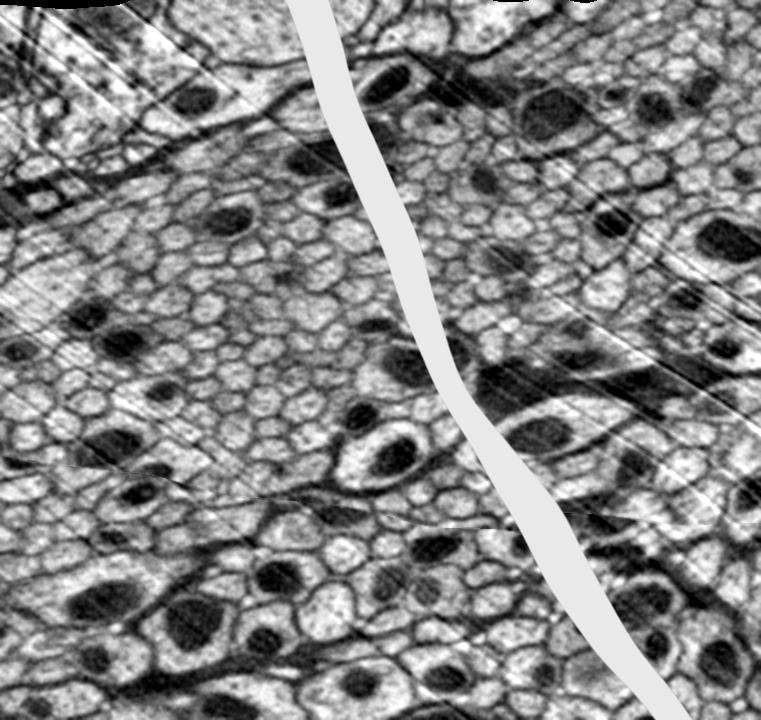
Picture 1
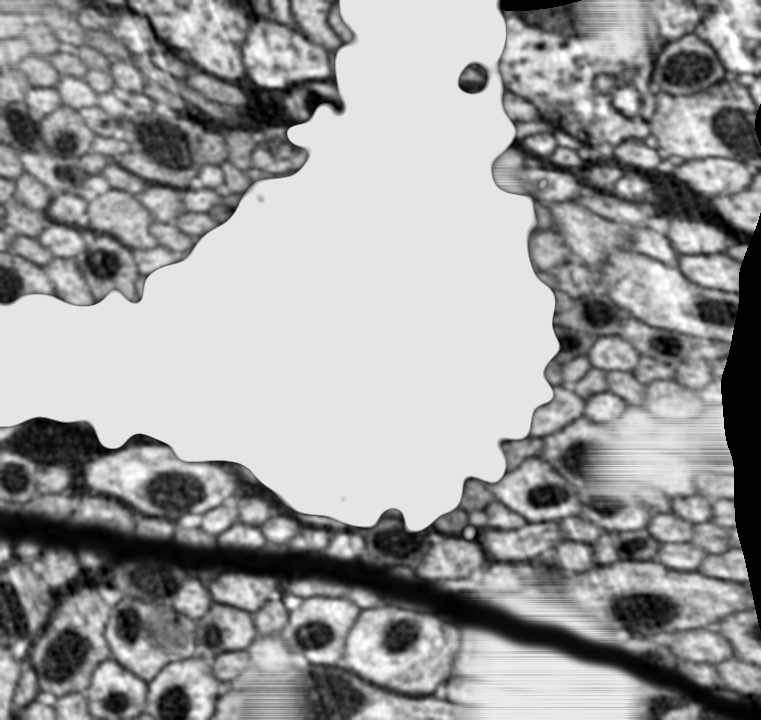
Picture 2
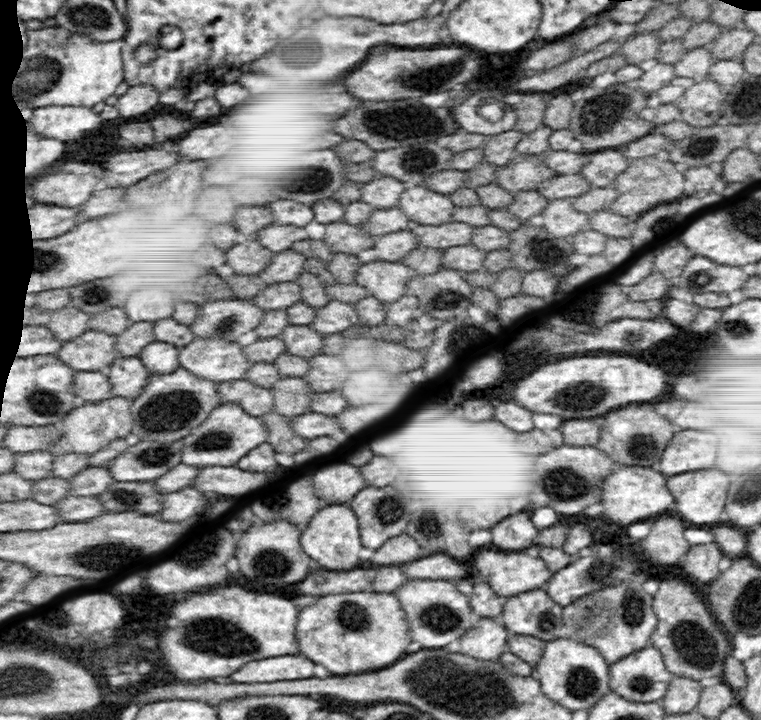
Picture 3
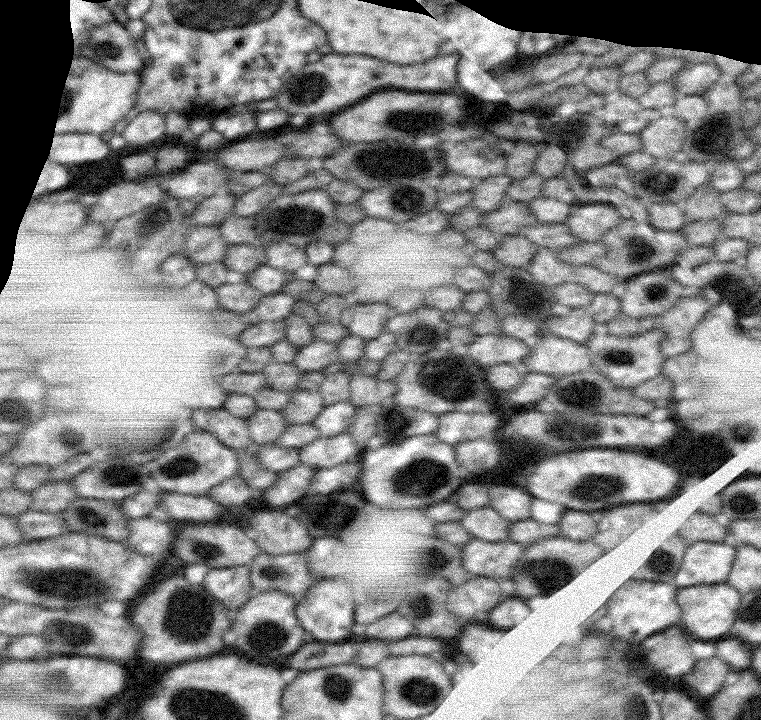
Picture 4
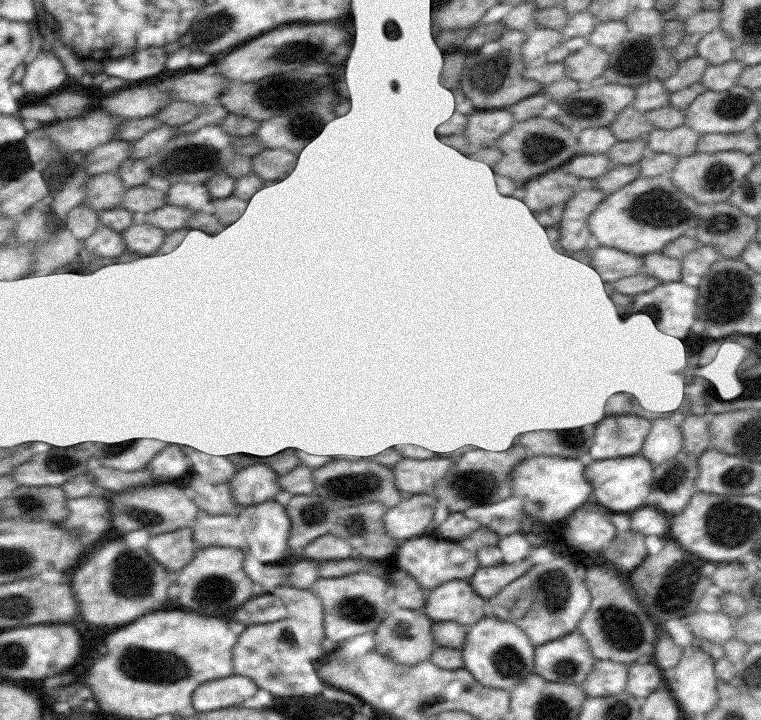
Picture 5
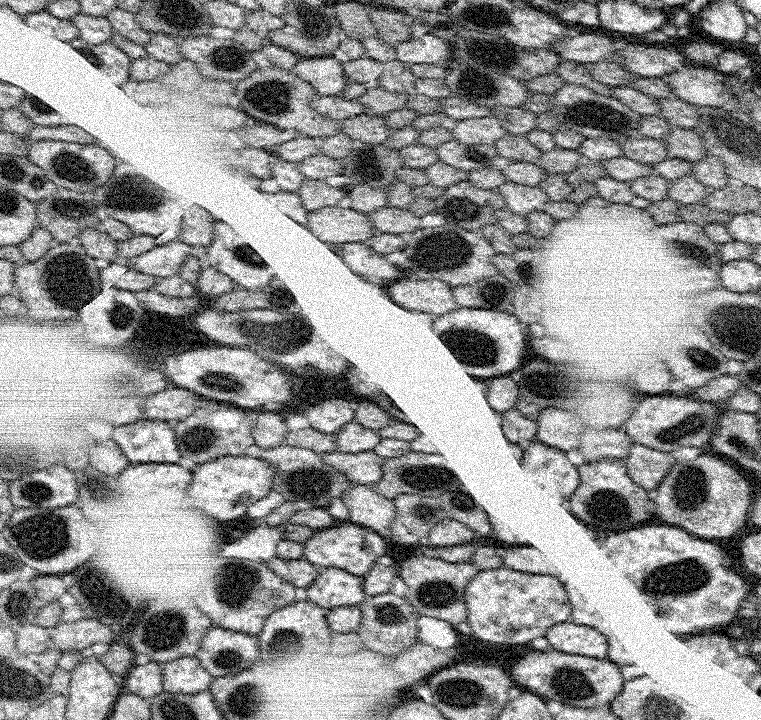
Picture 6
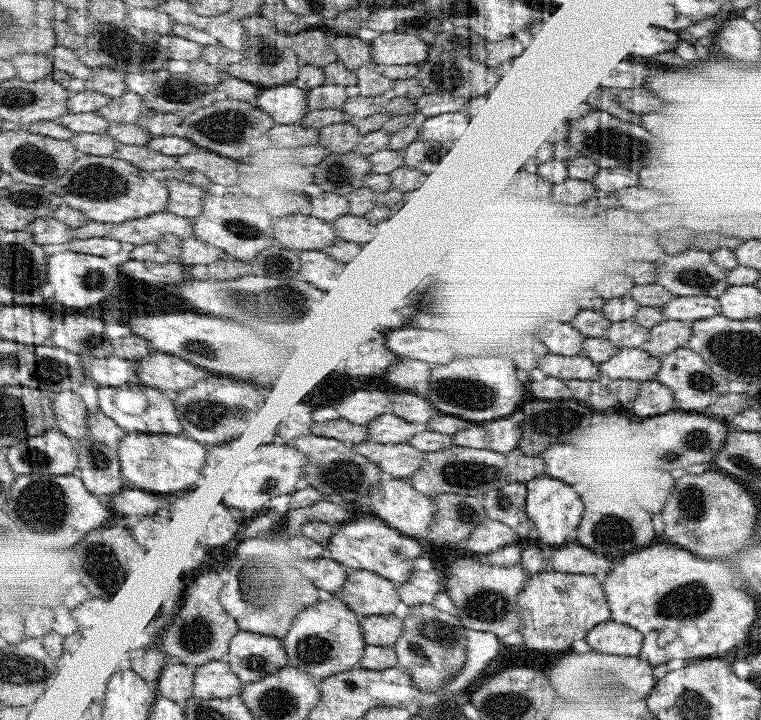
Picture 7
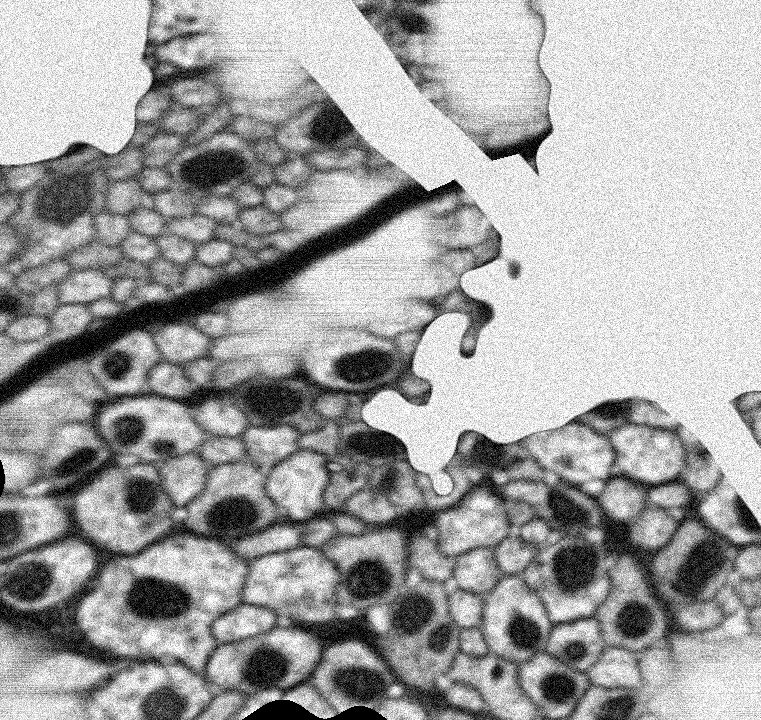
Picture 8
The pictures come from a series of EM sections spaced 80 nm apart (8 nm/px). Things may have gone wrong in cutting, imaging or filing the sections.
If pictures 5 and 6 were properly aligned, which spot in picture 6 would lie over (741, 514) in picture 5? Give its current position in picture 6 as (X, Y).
(28, 527)

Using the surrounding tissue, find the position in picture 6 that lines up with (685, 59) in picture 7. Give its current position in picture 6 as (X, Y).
(668, 34)

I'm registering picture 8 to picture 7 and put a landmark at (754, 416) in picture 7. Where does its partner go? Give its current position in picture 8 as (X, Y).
(76, 402)

